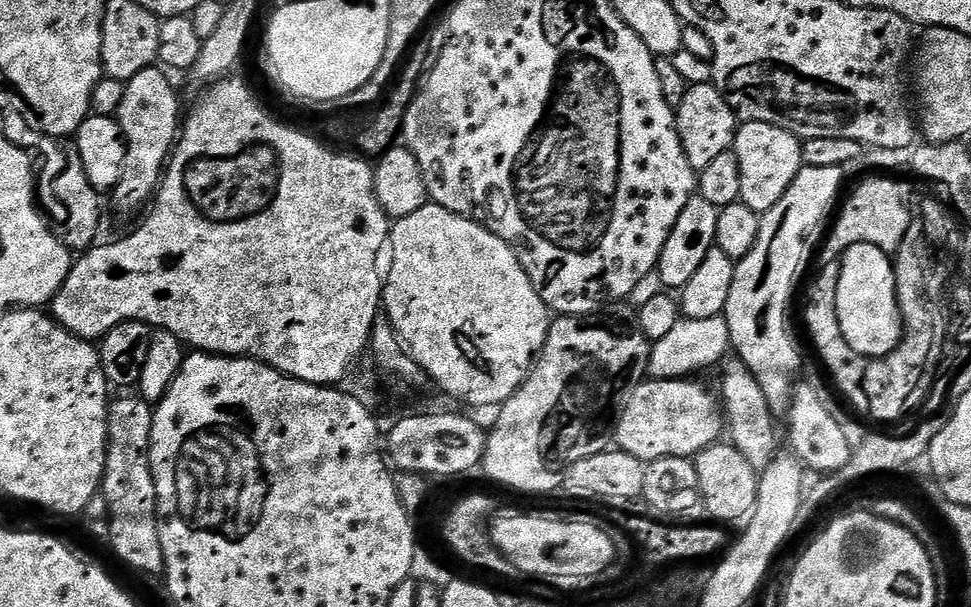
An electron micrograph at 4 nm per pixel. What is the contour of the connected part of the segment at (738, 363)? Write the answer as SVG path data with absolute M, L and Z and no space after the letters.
M728 356L721 361L722 370L722 406L726 417L726 426L730 428L730 442L743 454L757 472L768 468L770 461L775 459L776 428L774 426L774 414L769 406L768 399L762 393L752 372L737 356Z

